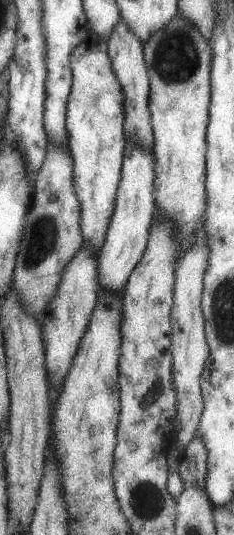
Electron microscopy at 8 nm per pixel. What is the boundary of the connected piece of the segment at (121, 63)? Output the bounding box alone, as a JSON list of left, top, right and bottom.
[106,20,153,151]

